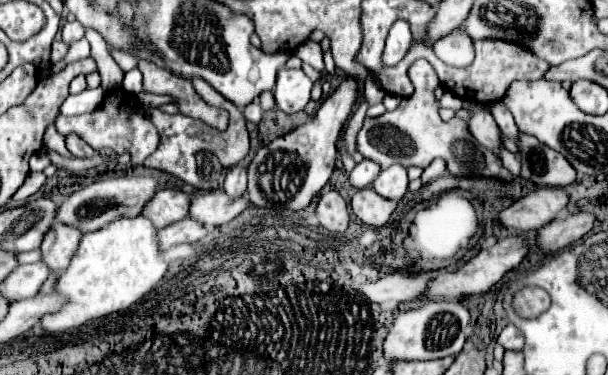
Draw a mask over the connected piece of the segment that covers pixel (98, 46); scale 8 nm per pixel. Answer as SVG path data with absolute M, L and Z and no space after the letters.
M88 28L86 40L90 42L90 46L92 46L92 58L98 64L98 72L100 72L100 78L102 78L102 88L108 92L108 90L116 88L116 86L120 86L122 78L124 78L124 72L114 62L112 54L108 50L108 44L104 42L104 38L96 30Z

